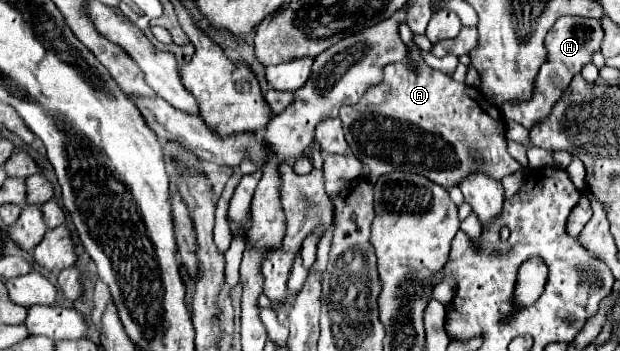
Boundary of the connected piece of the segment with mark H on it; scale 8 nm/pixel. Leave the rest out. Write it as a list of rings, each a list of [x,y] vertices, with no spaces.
[[[559,17],[551,31],[545,37],[545,47],[547,47],[547,61],[541,65],[541,71],[535,77],[533,83],[533,99],[527,99],[525,103],[503,103],[503,115],[505,119],[515,119],[523,127],[531,129],[533,123],[539,119],[547,117],[551,107],[557,103],[557,99],[563,95],[571,79],[581,73],[583,65],[591,63],[593,51],[599,51],[603,41],[603,29],[597,19],[585,19],[585,17]]]

